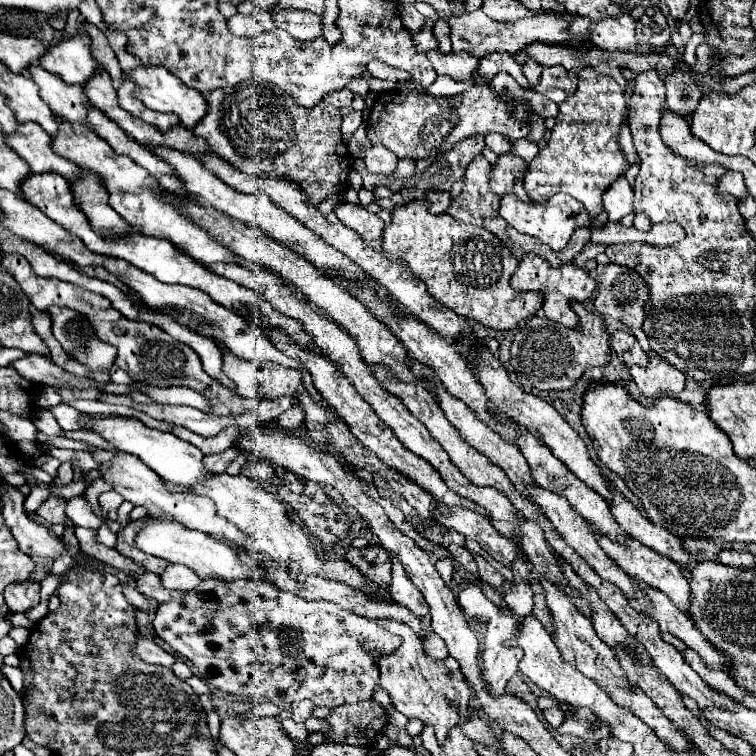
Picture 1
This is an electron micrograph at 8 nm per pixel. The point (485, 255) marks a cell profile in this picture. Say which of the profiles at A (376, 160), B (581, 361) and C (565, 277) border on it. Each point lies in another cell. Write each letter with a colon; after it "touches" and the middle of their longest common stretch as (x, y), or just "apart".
A: apart
B: touches (528, 318)
C: touches (526, 290)

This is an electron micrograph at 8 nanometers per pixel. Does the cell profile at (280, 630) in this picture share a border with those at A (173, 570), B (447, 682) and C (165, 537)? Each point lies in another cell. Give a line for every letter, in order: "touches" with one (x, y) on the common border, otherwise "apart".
A: touches (195, 588)
B: touches (386, 652)
C: touches (236, 580)

